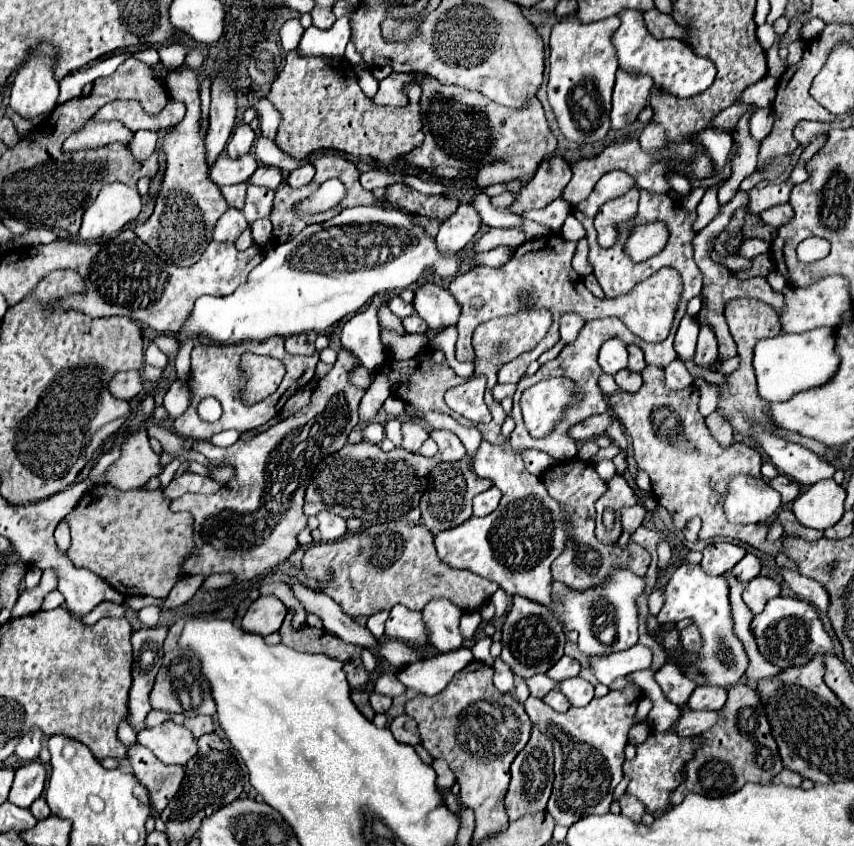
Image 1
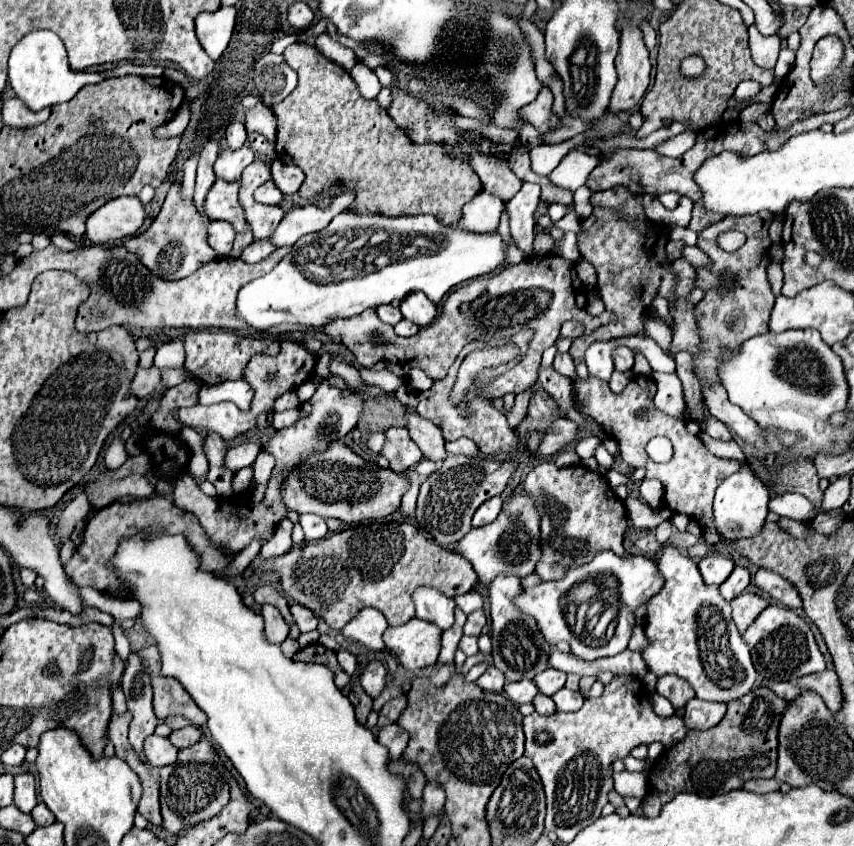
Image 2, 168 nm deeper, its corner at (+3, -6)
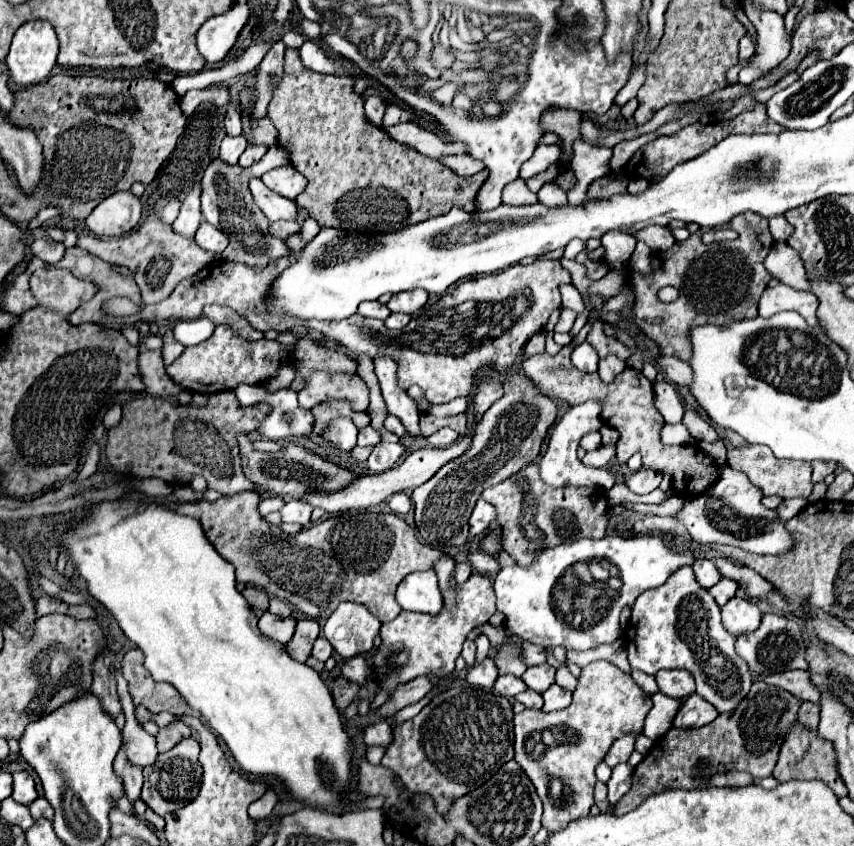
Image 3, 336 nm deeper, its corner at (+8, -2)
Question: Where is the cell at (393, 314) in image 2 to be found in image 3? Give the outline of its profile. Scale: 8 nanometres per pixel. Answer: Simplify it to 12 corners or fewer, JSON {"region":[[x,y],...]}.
{"region":[[364,302],[358,314],[368,318],[386,320],[390,314],[384,304]]}

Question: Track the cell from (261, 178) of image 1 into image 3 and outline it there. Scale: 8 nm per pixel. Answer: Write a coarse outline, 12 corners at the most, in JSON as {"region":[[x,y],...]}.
{"region":[[260,178],[250,192],[270,222],[296,220],[296,202],[272,192]]}

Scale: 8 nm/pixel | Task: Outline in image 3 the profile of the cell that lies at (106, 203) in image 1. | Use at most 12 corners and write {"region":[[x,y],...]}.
{"region":[[116,192],[86,218],[96,236],[122,236],[140,222],[140,200]]}

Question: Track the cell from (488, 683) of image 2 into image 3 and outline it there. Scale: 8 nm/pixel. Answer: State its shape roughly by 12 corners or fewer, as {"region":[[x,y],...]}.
{"region":[[492,658],[466,672],[466,682],[472,688],[490,690],[498,668]]}

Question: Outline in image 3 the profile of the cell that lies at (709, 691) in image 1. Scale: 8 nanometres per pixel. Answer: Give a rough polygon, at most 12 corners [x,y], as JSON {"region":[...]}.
{"region":[[692,694],[680,706],[674,726],[706,726],[718,716],[702,696]]}

